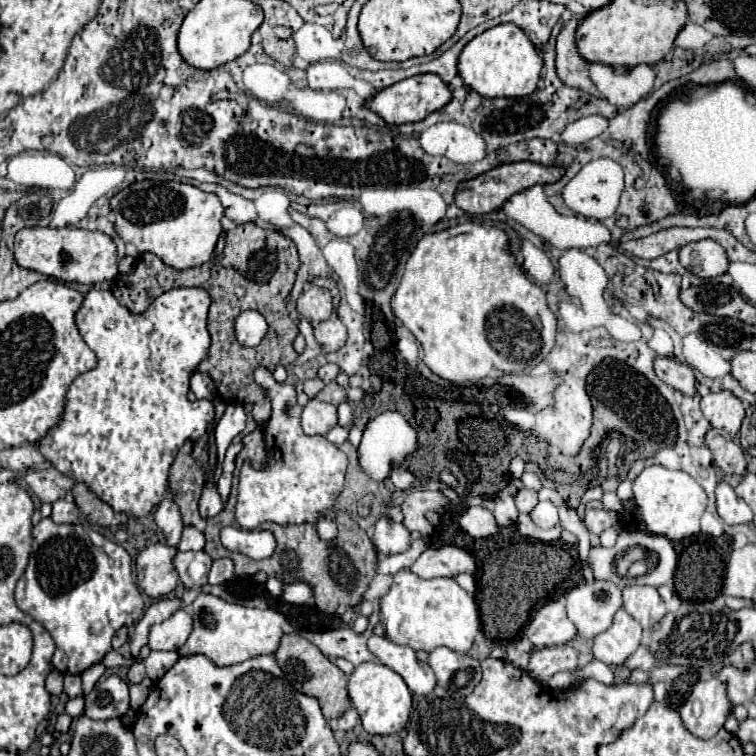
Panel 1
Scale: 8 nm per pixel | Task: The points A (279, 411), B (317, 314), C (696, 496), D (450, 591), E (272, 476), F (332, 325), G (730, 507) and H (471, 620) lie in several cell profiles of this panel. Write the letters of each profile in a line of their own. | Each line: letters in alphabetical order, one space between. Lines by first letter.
A E
B
C
D H
F
G

